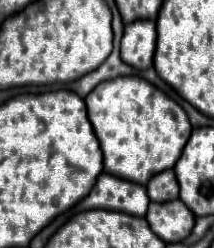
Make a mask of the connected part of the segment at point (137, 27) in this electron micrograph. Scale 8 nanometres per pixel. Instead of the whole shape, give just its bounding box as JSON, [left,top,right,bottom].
[120,21,156,71]

